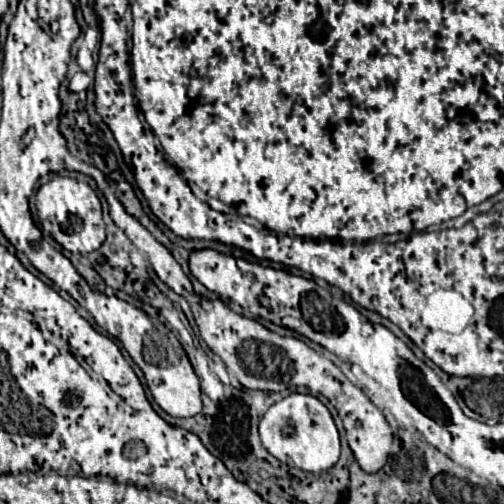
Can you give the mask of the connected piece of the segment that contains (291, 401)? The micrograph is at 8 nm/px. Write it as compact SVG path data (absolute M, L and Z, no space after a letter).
M289 394L275 402L259 422L261 442L283 464L305 472L325 472L339 460L339 432L329 410L311 394Z

